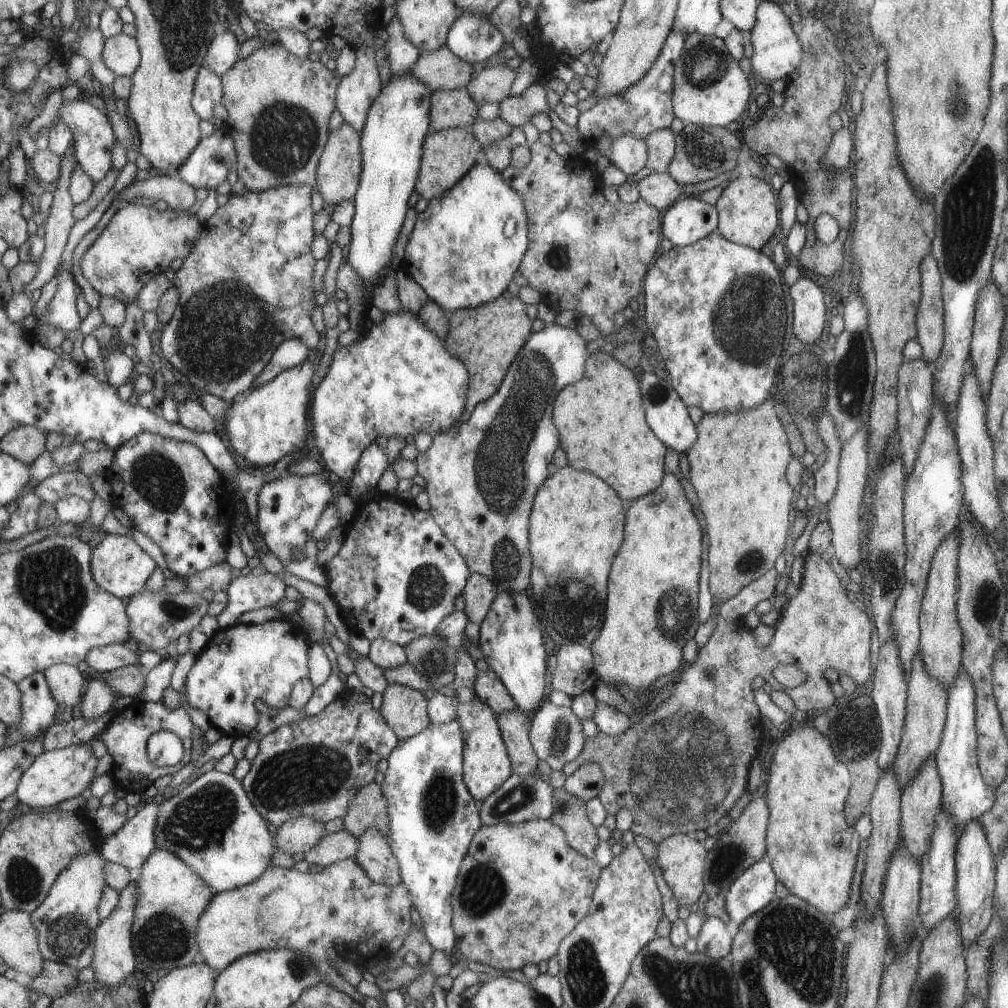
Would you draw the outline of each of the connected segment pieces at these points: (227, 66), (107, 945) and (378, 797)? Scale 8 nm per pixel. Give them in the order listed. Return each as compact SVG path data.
M226 30L212 41L209 53L206 55L206 66L211 66L215 74L223 77L239 61L241 45L237 42L235 34Z
M131 881L129 886L122 890L117 908L111 912L109 918L102 920L97 926L96 932L96 953L93 954L92 970L95 981L101 982L103 986L115 986L121 980L129 978L133 974L137 958L132 947L132 926L136 917L137 900L139 900L139 888Z
M370 782L348 802L348 812L341 817L343 829L355 838L365 829L373 828L382 835L388 834L388 811L383 791L375 782Z

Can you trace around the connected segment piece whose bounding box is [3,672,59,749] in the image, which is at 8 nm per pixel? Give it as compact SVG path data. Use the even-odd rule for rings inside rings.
M45 673L33 674L21 680L18 686L23 696L21 718L17 720L17 726L6 724L8 732L5 734L3 749L39 740L56 723L59 704L51 692Z

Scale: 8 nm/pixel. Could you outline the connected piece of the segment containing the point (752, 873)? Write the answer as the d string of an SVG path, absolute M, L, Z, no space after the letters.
M767 858L749 866L724 895L728 920L739 926L769 905L775 899L775 876L771 861Z

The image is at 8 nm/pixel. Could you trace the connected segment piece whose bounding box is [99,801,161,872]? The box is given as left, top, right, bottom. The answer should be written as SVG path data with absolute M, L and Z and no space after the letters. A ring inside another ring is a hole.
M147 802L114 834L105 837L100 853L110 862L137 872L156 851L155 836L160 804Z

